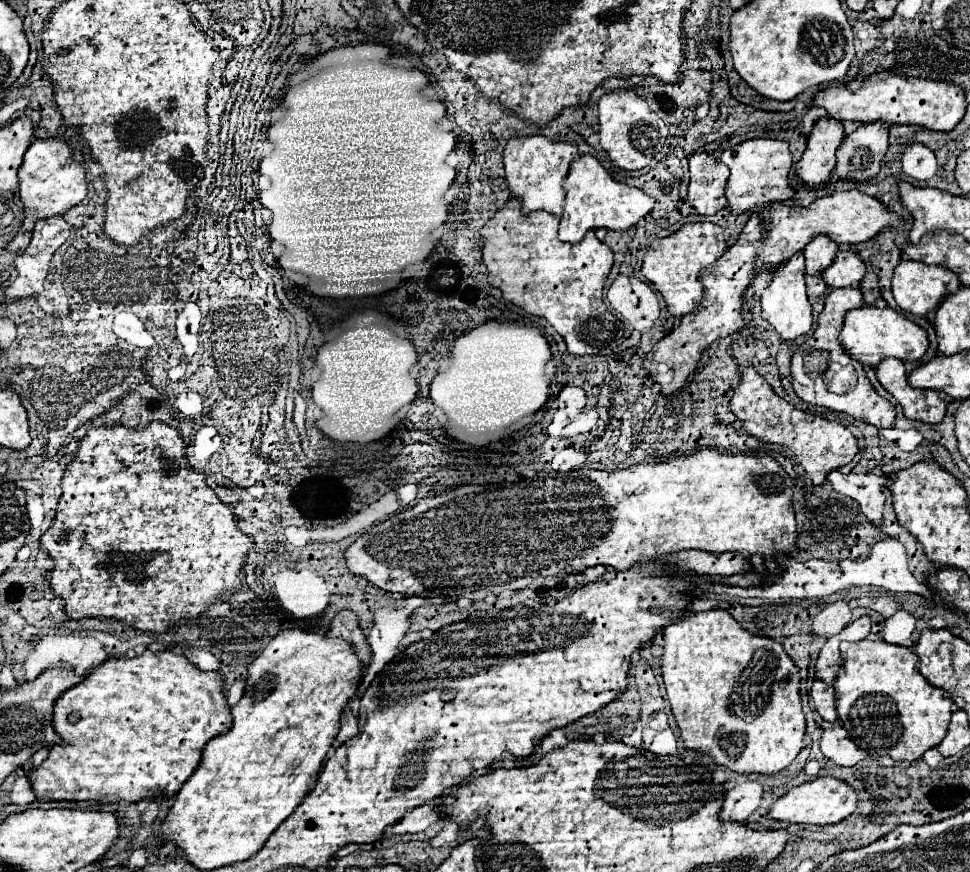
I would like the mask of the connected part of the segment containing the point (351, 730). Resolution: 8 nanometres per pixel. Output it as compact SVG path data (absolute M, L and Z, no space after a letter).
M343 713L341 715L341 729L339 729L337 741L339 743L345 743L353 735L357 735L357 717L353 713Z

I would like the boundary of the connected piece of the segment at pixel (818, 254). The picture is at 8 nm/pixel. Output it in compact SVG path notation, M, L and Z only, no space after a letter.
M815 235L803 249L805 273L819 275L821 271L825 271L825 267L829 267L829 263L835 259L837 251L839 251L839 245L833 239L829 239L827 235Z

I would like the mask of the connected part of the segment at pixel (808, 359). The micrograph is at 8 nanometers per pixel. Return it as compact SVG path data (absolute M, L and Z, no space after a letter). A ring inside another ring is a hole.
M843 287L843 289L833 289L825 297L825 309L819 315L817 329L815 333L801 345L791 361L791 383L799 399L819 405L831 411L847 413L849 417L875 425L875 427L893 427L895 421L895 407L881 397L873 385L869 383L863 365L855 359L851 359L847 353L843 353L841 343L837 341L839 331L843 327L843 317L847 311L855 307L863 307L863 293L859 287Z

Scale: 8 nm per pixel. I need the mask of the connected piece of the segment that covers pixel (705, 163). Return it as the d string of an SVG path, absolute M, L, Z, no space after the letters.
M695 153L689 159L689 203L701 215L715 215L727 205L725 183L729 169L709 153Z

